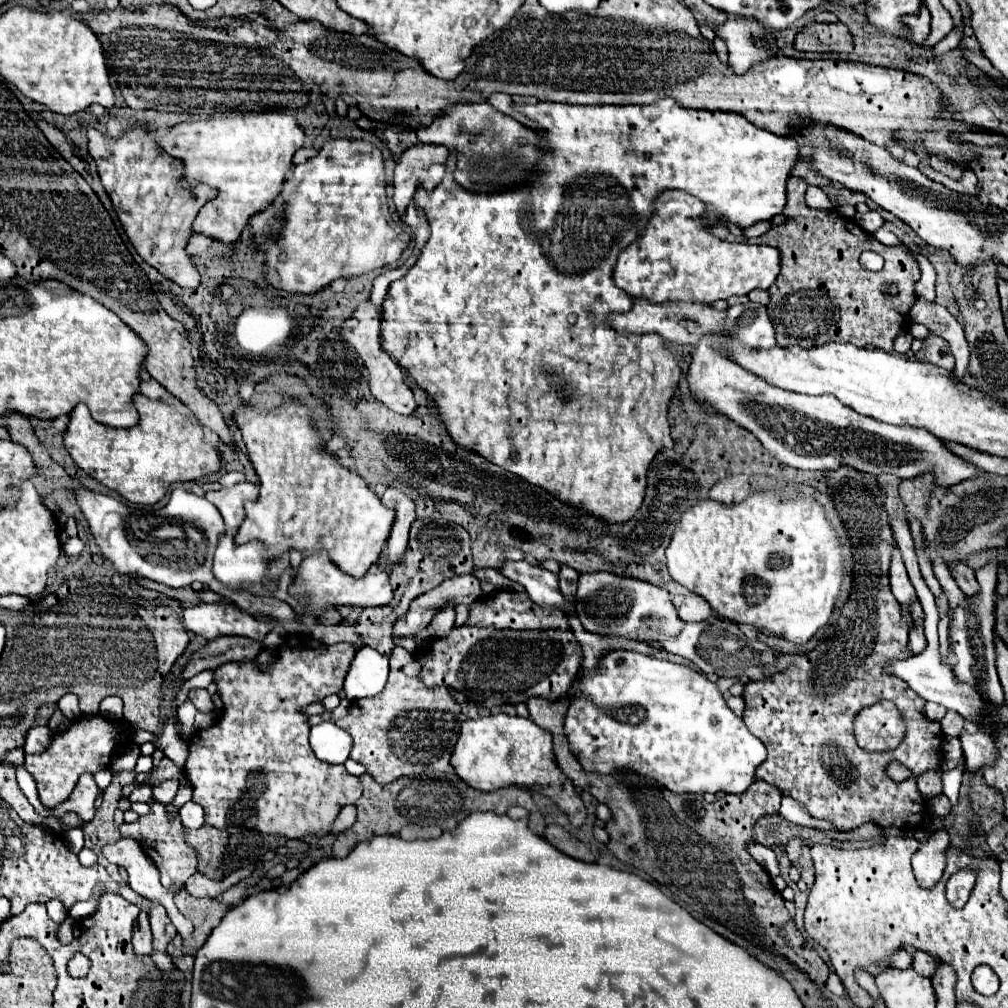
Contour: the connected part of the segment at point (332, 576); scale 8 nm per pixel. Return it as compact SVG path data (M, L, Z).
M319 553L315 557L307 557L301 563L301 581L289 587L291 595L307 595L311 601L311 609L315 615L325 611L327 607L341 607L341 605L361 605L361 607L377 607L387 605L393 599L393 587L389 583L387 571L367 573L363 579L353 579L339 571L327 557L327 553Z

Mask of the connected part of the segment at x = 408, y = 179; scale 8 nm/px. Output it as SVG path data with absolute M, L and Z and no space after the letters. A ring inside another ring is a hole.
M415 145L403 153L393 177L393 203L399 215L405 213L419 187L431 193L443 181L447 157L449 151L445 147Z

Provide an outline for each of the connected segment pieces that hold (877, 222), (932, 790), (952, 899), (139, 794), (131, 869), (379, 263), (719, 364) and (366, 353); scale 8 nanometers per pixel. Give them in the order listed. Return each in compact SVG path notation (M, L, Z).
M869 211L865 214L860 215L859 224L865 231L873 234L884 224L884 219L878 212Z
M931 769L927 773L923 773L919 779L917 779L917 789L921 793L923 799L931 799L935 795L939 795L943 791L943 785L941 785L941 771L939 769Z
M963 869L957 875L953 875L947 881L947 901L953 907L963 907L963 903L967 903L967 899L969 899L973 883L975 883L975 871L973 869Z
M143 783L143 785L139 785L139 787L135 787L135 789L131 791L129 801L131 801L131 803L135 803L135 801L143 801L143 803L147 803L147 801L151 799L151 795L153 795L153 787Z
M121 837L117 843L107 845L107 847L103 849L103 855L105 855L111 863L123 867L123 869L129 873L129 887L131 887L135 893L139 893L139 895L143 895L143 897L147 897L147 899L149 899L149 897L151 897L151 899L157 899L157 901L167 909L167 915L169 915L171 923L175 925L177 933L179 933L183 939L189 939L189 937L191 937L191 923L177 911L175 901L173 901L173 897L175 897L181 889L179 889L177 885L171 887L171 889L165 889L165 887L161 885L161 881L159 881L159 871L157 871L155 863L149 859L149 855L143 851L143 847L141 847L135 839L131 839L131 837Z
M331 139L323 149L303 165L293 169L293 175L283 183L277 199L259 215L249 219L255 249L265 257L265 281L289 293L317 293L329 287L335 279L361 277L373 269L395 263L409 243L403 223L395 221L385 195L385 167L377 147L363 141Z
M703 339L695 347L695 363L691 365L693 395L701 405L713 407L715 413L727 415L751 431L783 465L805 471L835 471L849 465L871 475L891 473L899 479L915 479L931 473L939 487L953 487L985 473L967 459L951 453L941 439L923 431L923 427L895 427L863 417L833 395L811 397L771 387L725 357L711 347L711 339Z
M363 301L357 305L357 309L351 313L349 319L343 321L343 327L341 327L341 337L343 341L347 341L349 345L355 347L355 351L359 353L363 365L367 367L369 371L369 389L371 389L371 395L383 403L385 399L385 405L395 411L395 413L413 413L417 409L417 403L413 399L413 393L411 389L407 387L403 375L401 375L401 369L399 365L387 355L381 351L381 343L379 343L379 323L381 323L381 309L375 307L371 301Z

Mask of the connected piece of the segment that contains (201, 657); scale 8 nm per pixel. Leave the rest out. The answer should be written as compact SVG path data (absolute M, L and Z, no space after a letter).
M217 637L207 641L199 651L195 651L185 665L181 679L191 679L195 673L201 673L205 669L217 669L223 663L231 661L243 661L249 657L257 657L261 653L261 645L257 641L251 641L249 637Z

